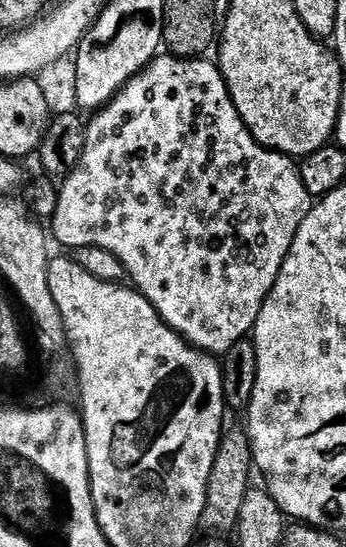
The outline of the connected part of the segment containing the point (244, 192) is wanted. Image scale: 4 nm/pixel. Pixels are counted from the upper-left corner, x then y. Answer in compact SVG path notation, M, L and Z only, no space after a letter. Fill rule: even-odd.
M169 53L159 54L150 60L140 74L127 81L125 87L91 118L95 118L91 123L85 124L82 156L57 188L58 204L52 226L55 237L67 249L95 247L115 255L124 265L129 282L149 301L175 334L203 353L222 357L237 342L245 340L253 330L266 295L274 288L274 281L286 259L290 242L294 240L296 229L302 223L308 207L308 196L295 162L279 151L259 148L236 113L217 66L213 62L205 63L204 60L202 57L180 59Z

